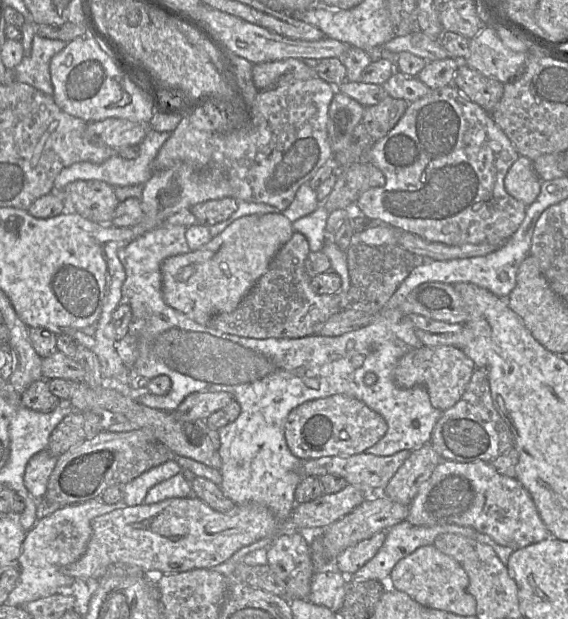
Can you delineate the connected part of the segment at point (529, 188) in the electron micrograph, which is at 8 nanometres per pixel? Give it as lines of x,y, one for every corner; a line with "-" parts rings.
527,157
519,158
509,168
504,185
506,191
526,206
532,204
540,194
542,180

